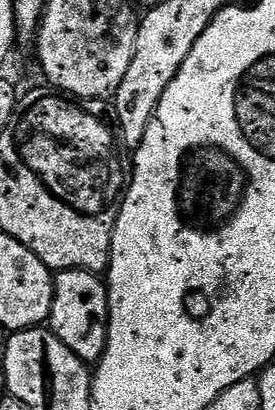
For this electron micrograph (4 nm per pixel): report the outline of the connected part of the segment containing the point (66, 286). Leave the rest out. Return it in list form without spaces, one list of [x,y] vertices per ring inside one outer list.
[[[86,269],[60,270],[53,279],[53,302],[47,325],[80,361],[100,361],[109,334],[109,291],[106,282]]]

